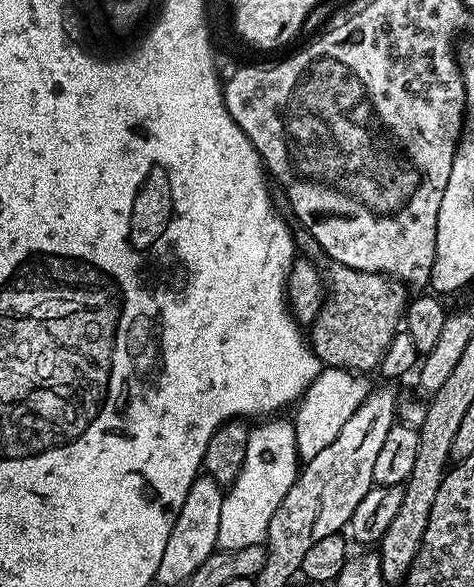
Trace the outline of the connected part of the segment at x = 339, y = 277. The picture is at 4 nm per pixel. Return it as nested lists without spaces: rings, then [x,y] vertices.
[[[302,226],[296,227],[293,235],[296,249],[318,263],[326,288],[321,310],[309,325],[309,343],[315,357],[320,365],[329,368],[344,368],[360,374],[374,373],[383,361],[385,350],[389,350],[389,342],[393,342],[404,323],[409,303],[408,285],[392,276],[353,270],[337,262],[324,253],[313,234]]]

